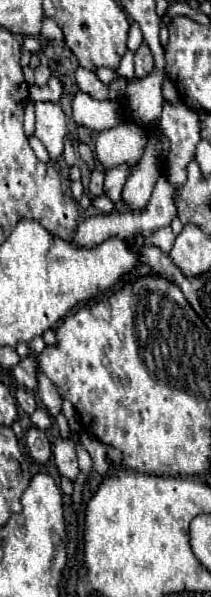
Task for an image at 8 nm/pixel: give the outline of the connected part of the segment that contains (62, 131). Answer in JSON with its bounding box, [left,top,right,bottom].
[35,103,67,161]

